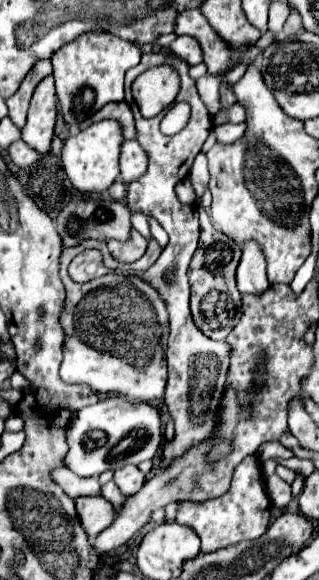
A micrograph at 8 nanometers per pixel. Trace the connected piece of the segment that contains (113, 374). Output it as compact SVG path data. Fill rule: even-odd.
M84 240L78 246L64 248L62 258L60 258L60 276L66 286L66 304L62 310L62 328L66 328L66 348L64 348L64 362L60 368L62 380L68 384L88 384L92 390L102 392L102 394L124 394L130 400L136 402L150 402L150 400L160 400L164 396L166 388L166 336L168 336L168 316L166 316L166 306L162 304L158 292L150 288L150 284L136 280L132 284L132 298L130 294L130 284L122 286L116 282L104 282L104 280L92 280L88 284L76 284L68 276L68 264L86 248L96 248L104 256L104 266L110 270L122 270L122 264L116 262L108 248L106 242L100 240Z

